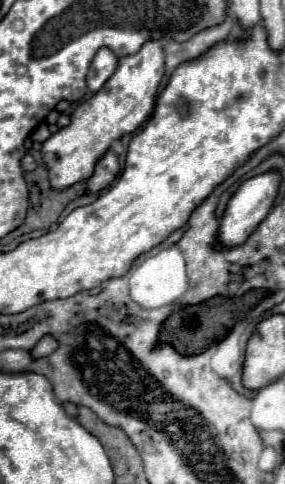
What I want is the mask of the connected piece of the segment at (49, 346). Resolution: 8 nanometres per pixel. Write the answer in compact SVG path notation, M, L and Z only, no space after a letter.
M43 337L33 349L31 349L31 357L33 359L41 359L41 357L47 357L49 353L53 353L57 347L57 341L53 337Z

